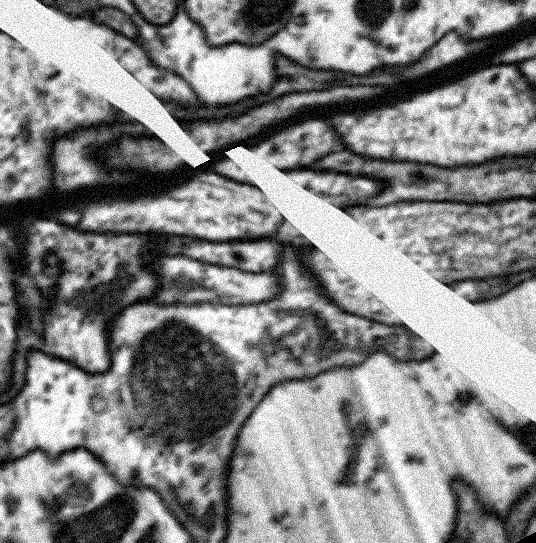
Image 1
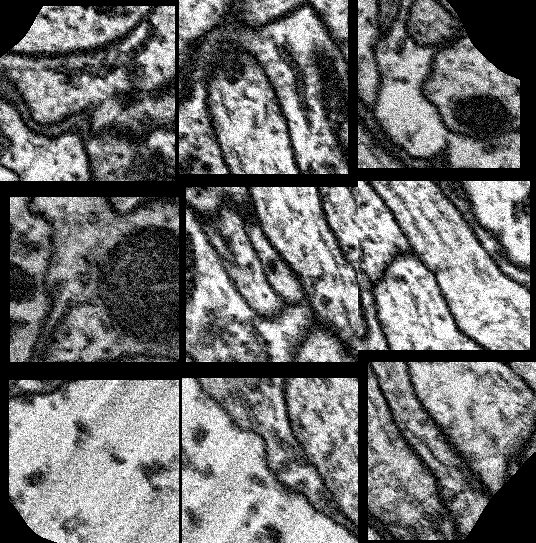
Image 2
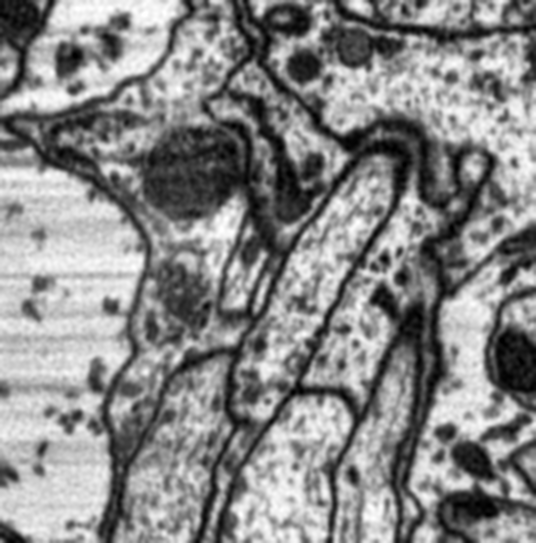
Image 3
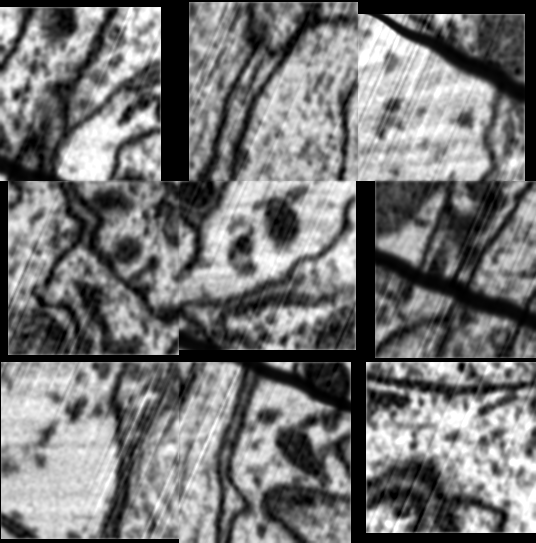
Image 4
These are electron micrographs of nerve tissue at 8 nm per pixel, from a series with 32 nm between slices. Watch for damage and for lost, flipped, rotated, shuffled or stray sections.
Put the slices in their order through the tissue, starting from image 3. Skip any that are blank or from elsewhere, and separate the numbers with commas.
3, 4, 2, 1

